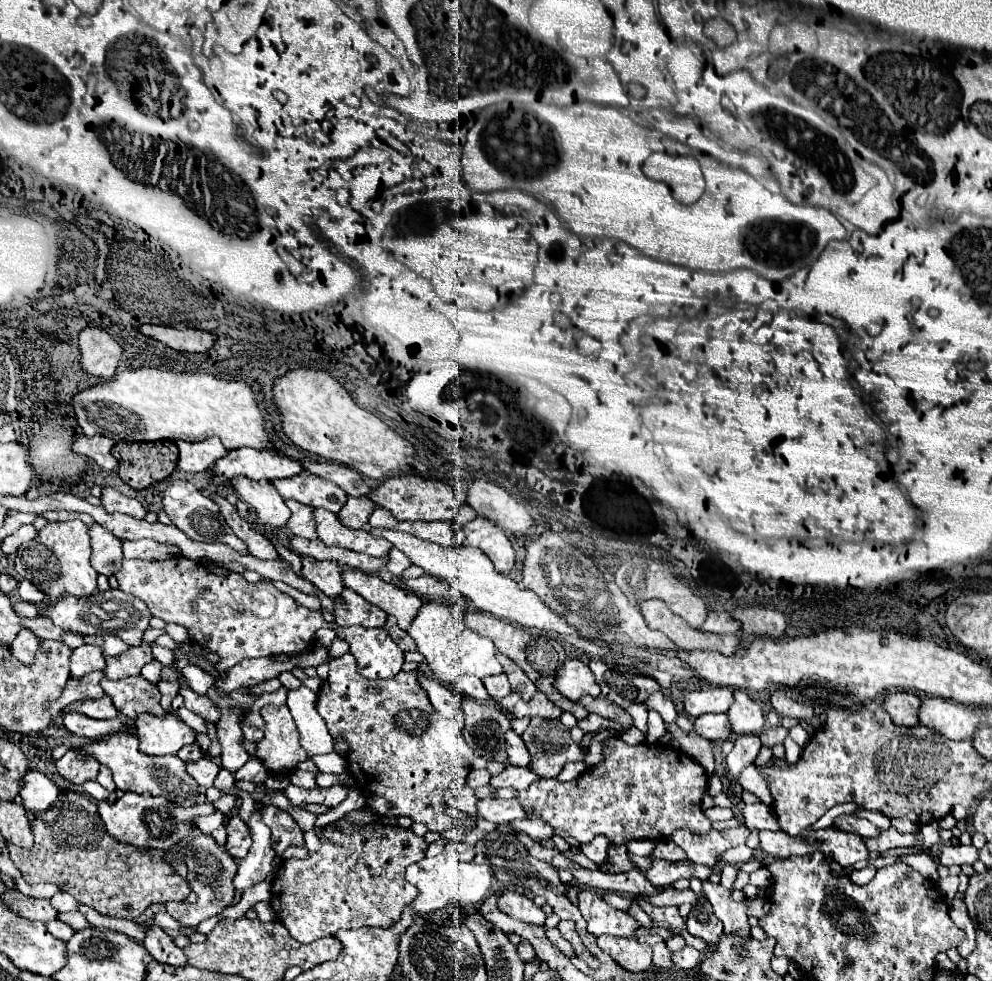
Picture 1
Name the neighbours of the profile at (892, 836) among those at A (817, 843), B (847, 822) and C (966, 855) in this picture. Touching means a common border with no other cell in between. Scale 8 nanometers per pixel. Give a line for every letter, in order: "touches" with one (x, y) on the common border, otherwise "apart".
A: touches (866, 846)
B: touches (873, 836)
C: apart

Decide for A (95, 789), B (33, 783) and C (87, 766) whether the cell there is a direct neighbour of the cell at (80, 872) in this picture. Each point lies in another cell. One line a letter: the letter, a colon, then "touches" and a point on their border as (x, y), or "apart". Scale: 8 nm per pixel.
A: touches (86, 794)
B: touches (55, 802)
C: touches (68, 781)

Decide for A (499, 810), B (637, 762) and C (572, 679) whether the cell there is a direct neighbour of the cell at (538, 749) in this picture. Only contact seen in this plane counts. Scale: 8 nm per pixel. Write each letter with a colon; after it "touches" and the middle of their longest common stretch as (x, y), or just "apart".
A: apart
B: touches (548, 778)
C: apart

